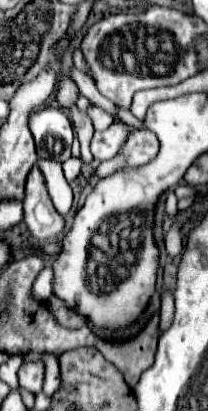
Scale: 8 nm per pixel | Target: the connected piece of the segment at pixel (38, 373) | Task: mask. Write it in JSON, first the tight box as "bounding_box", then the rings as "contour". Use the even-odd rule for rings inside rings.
{"bounding_box":[18,361,44,393],"contour":[[[26,361],[18,371],[18,381],[30,393],[40,393],[44,381],[44,365],[40,361]]]}

